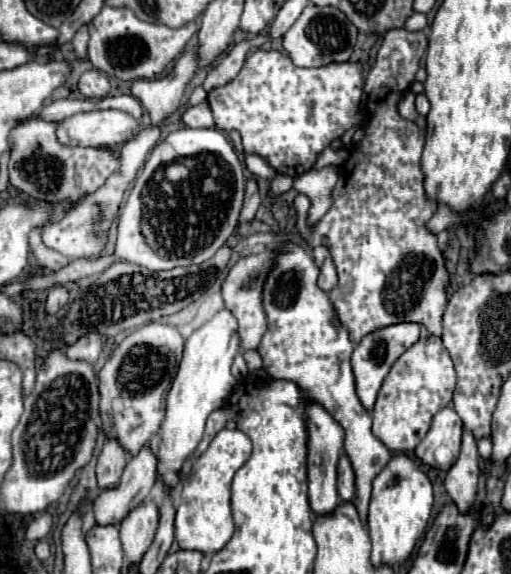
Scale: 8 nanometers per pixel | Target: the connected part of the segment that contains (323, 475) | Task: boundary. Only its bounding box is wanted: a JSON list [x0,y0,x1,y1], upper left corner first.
[307,404,343,516]

